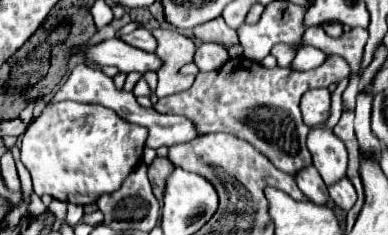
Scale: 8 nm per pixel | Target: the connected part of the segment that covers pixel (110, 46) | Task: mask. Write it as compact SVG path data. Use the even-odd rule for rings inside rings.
M119 38L105 40L97 46L87 48L87 60L93 60L103 66L117 66L119 72L139 72L145 74L147 70L157 72L161 68L161 58L139 48L125 44Z

